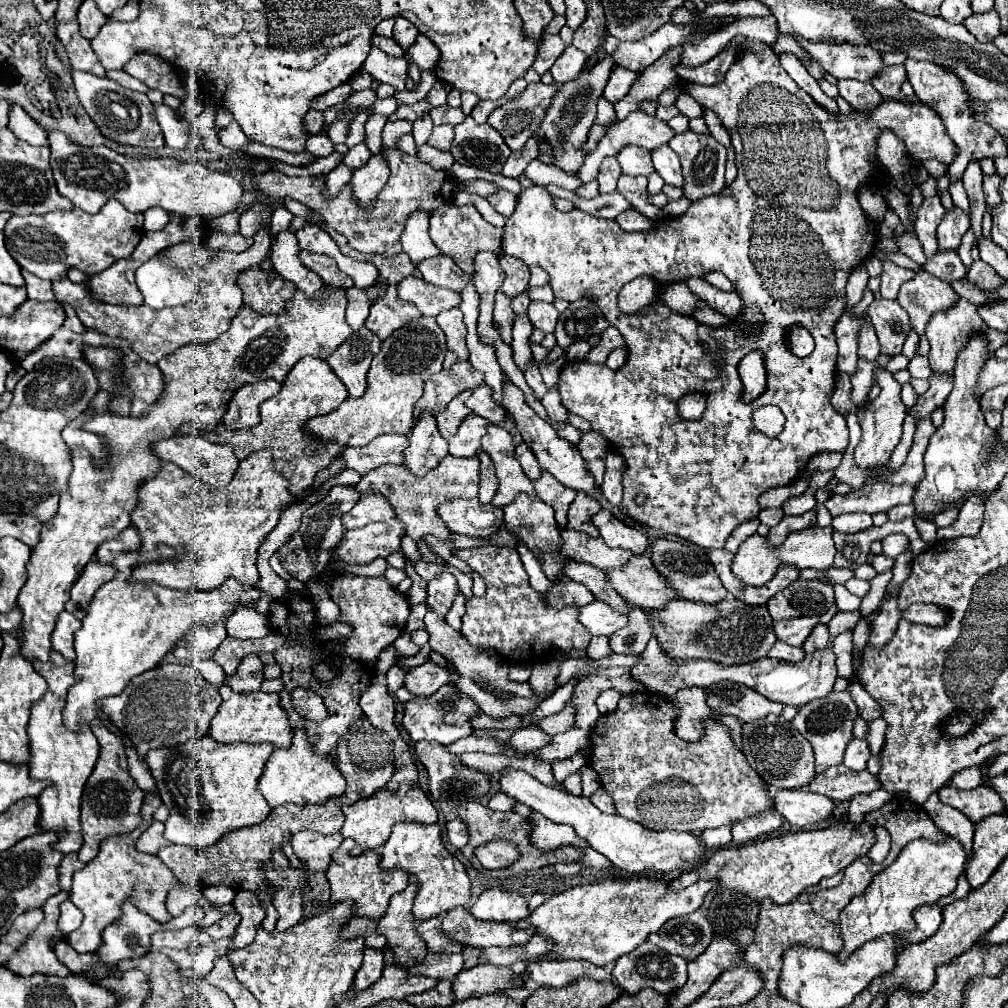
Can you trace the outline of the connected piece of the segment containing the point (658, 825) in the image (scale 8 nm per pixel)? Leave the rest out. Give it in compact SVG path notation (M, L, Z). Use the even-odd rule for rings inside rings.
M636 692L624 694L614 712L596 720L596 726L590 730L590 766L598 772L600 784L612 796L618 814L644 824L648 830L702 832L732 826L738 820L772 810L774 802L768 796L768 784L750 768L742 750L734 746L728 728L718 720L704 720L704 736L696 742L686 742L674 732L678 714L678 708L666 696Z

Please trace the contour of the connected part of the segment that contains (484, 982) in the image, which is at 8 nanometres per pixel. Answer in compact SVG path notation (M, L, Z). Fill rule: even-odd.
M482 964L468 970L460 970L452 982L452 992L456 1002L462 1002L472 996L486 996L520 984L522 980L510 968L496 968L490 964Z

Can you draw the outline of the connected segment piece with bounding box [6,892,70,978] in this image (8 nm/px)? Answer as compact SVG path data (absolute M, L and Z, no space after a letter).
M58 892L56 896L48 898L44 904L44 922L32 932L32 936L24 942L20 952L8 960L8 968L24 978L34 974L44 976L58 976L66 978L70 970L56 960L56 954L52 950L52 944L64 940L64 934L58 928L58 916L60 916L60 904L70 898L70 892Z

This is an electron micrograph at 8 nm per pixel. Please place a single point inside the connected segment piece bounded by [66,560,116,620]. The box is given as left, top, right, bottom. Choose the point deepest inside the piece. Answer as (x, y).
(95, 574)

